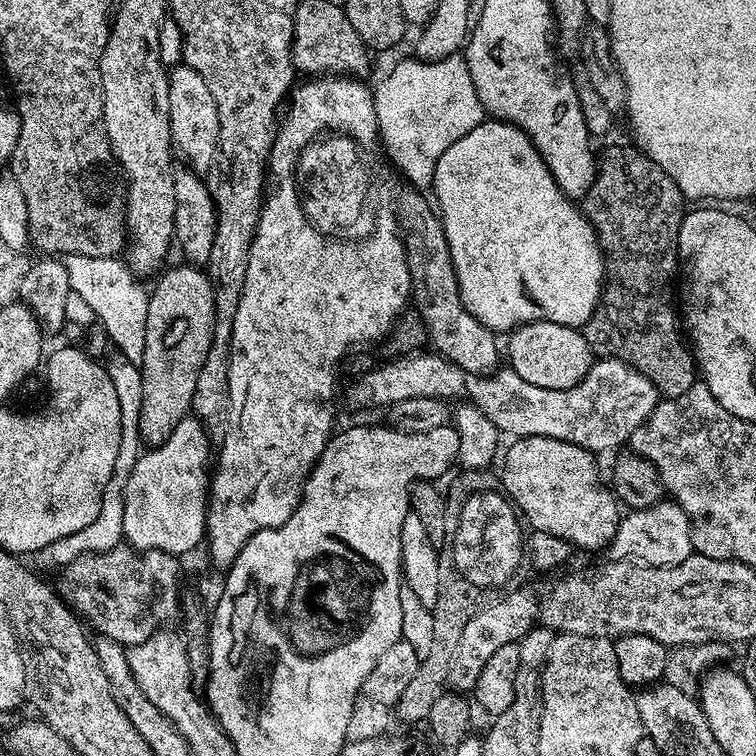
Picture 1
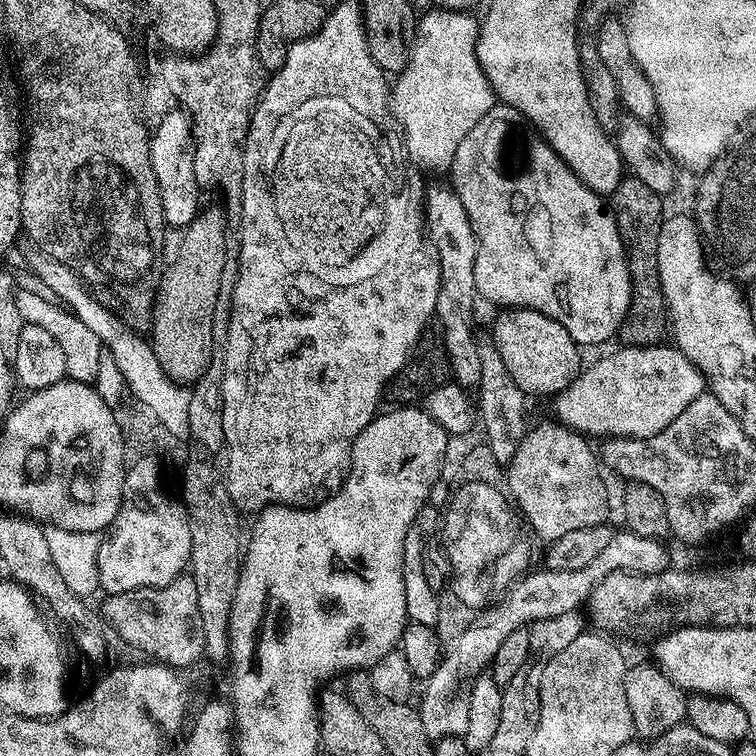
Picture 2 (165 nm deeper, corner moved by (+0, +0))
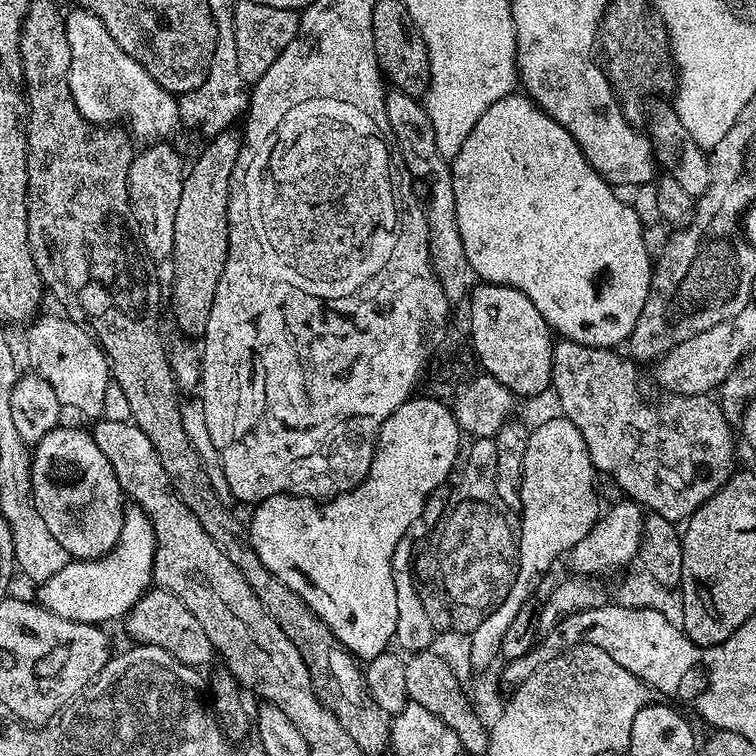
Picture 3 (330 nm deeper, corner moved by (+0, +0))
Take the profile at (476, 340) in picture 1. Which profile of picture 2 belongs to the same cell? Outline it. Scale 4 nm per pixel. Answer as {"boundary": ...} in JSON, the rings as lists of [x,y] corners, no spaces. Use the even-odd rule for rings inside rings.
{"boundary":[[[490,342],[480,344],[482,354],[482,378],[478,395],[480,395],[480,406],[478,402],[478,420],[484,423],[483,439],[490,446],[494,458],[498,462],[507,465],[514,458],[518,446],[522,442],[525,432],[530,427],[530,421],[524,417],[524,403],[526,397],[524,391],[510,378],[510,370],[506,370],[506,362],[502,362],[502,354]]]}

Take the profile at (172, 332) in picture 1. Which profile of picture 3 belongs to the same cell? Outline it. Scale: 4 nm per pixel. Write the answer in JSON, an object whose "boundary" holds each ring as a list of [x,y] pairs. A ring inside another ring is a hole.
{"boundary":[[[229,130],[220,132],[216,137],[209,139],[207,143],[208,145],[197,154],[196,161],[194,161],[193,164],[191,161],[190,167],[184,173],[184,185],[182,186],[182,194],[179,199],[178,210],[174,219],[173,251],[170,253],[170,259],[172,259],[172,316],[176,319],[181,330],[185,332],[183,335],[188,338],[203,337],[204,331],[206,330],[206,318],[210,318],[210,306],[214,302],[214,294],[218,290],[218,278],[222,278],[222,270],[226,266],[226,258],[228,257],[228,199],[230,198],[230,190],[232,189],[232,171],[238,162],[242,136],[239,131]]]}

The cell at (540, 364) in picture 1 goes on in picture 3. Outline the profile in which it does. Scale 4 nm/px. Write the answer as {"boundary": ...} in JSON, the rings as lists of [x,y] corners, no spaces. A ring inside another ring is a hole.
{"boundary":[[[480,282],[473,287],[466,307],[468,307],[469,328],[467,331],[470,333],[470,343],[473,352],[476,353],[479,367],[487,375],[498,378],[498,382],[502,382],[502,386],[509,388],[512,395],[517,398],[536,396],[544,391],[547,393],[552,386],[554,333],[542,318],[542,314],[538,314],[538,306],[534,306],[534,302],[530,302],[530,298],[522,294],[522,290],[514,290],[510,286],[501,284]]]}

